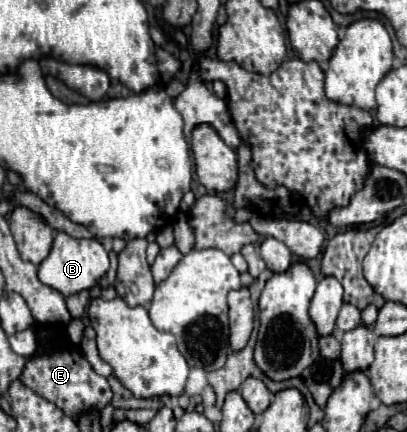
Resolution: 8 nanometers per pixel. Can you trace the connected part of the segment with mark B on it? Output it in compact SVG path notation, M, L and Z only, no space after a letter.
M58 232L48 258L38 266L38 278L42 284L58 290L62 296L68 298L82 290L94 288L98 280L108 272L108 268L110 268L108 252L102 248L102 244L96 238L76 240L64 232Z

